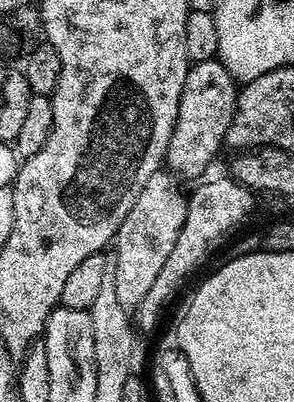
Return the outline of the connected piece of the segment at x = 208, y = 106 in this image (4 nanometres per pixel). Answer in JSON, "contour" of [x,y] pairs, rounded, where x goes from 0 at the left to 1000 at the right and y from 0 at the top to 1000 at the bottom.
{"contour":[[[745,149],[656,154],[643,162],[633,209],[619,209],[619,249],[605,249],[592,328],[554,398],[554,410],[602,443],[667,448],[711,430],[707,410],[762,363],[762,341],[796,289],[806,231],[803,197],[782,189],[776,172]]]}

